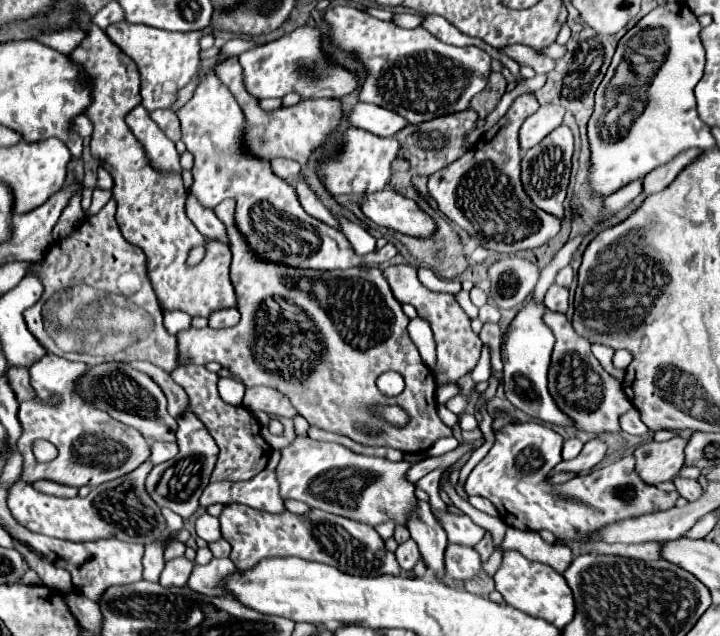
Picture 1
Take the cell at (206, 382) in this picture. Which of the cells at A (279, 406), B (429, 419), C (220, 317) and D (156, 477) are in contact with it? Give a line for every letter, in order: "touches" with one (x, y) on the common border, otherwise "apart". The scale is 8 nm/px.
A: touches (247, 408)
B: touches (191, 364)
C: apart
D: touches (211, 437)

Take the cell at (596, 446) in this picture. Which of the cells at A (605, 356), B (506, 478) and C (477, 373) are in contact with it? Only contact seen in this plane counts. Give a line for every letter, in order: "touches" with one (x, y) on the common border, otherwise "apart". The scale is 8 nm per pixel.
A: apart
B: touches (587, 471)
C: apart

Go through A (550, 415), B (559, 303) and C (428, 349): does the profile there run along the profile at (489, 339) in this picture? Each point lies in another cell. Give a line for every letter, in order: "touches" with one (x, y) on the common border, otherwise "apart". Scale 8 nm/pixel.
A: touches (501, 352)
B: apart
C: apart

